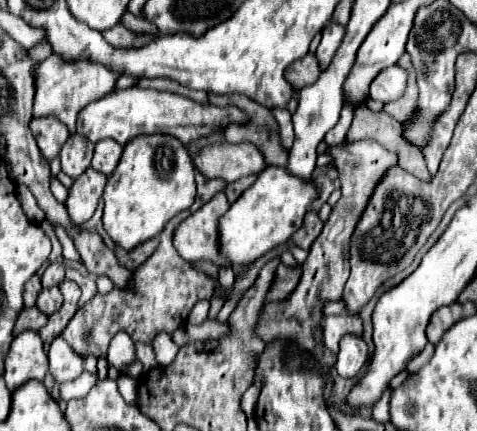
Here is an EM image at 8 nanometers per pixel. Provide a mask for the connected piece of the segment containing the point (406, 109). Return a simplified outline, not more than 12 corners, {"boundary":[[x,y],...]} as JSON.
{"boundary":[[403,54],[397,64],[409,72],[407,90],[399,100],[385,104],[383,112],[401,126],[417,110],[415,68]]}

